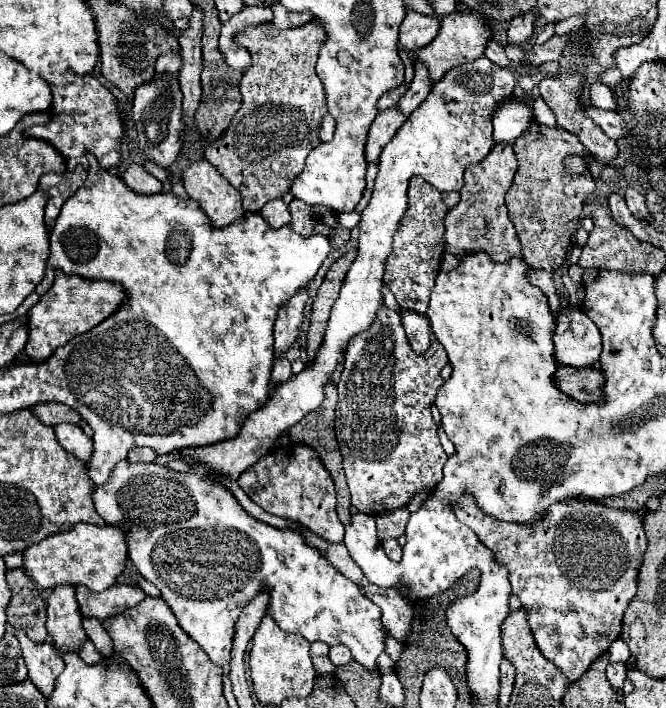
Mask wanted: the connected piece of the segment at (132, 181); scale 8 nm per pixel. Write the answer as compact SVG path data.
M129 166L123 172L123 180L131 190L141 194L157 194L163 190L163 184L155 176L151 176L143 166Z

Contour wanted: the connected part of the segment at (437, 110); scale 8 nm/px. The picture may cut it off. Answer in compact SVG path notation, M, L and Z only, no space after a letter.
M477 58L475 62L467 62L467 64L461 64L461 66L455 66L453 70L449 70L439 82L435 82L433 84L433 88L431 88L431 92L429 92L429 96L423 100L423 104L405 120L405 124L397 130L397 134L393 136L393 140L385 146L385 150L381 152L381 158L379 158L379 172L377 172L377 178L375 178L375 188L373 188L373 194L371 194L371 200L369 200L369 204L365 206L365 210L361 212L361 222L359 222L359 252L357 252L357 258L355 258L355 262L351 264L351 268L349 268L349 272L347 272L347 276L345 276L345 284L343 284L343 288L341 288L341 294L339 294L339 298L337 298L337 302L333 304L333 308L331 308L331 318L329 318L329 326L327 326L327 332L325 332L325 336L323 336L323 342L321 342L321 346L319 346L319 350L317 350L317 354L315 354L315 358L305 366L305 370L303 372L299 372L299 374L295 374L295 376L291 376L287 382L281 382L281 384L277 384L275 388L273 388L273 392L271 392L271 398L267 400L267 404L263 404L259 410L255 410L255 412L251 412L249 416L247 416L247 420L245 420L245 424L241 426L241 430L239 430L239 434L233 438L233 440L223 440L223 442L217 442L217 444L209 444L209 446L195 446L195 448L181 448L181 452L193 452L193 460L197 460L197 468L201 468L203 470L203 474L207 476L207 478L213 478L213 476L209 476L209 472L211 470L215 470L217 472L217 476L229 476L229 480L237 480L239 476L241 476L241 472L245 472L247 468L251 468L257 460L261 460L269 450L271 450L271 446L275 444L275 440L281 436L281 434L285 434L293 424L297 424L305 414L309 414L309 412L313 412L313 410L317 410L319 406L321 406L321 402L323 402L323 398L325 398L325 384L329 384L331 382L331 378L333 378L333 372L337 370L337 366L339 366L339 362L345 358L345 348L347 348L347 344L349 344L349 340L353 338L353 336L357 336L359 332L363 332L365 328L369 328L369 324L373 324L373 320L375 320L375 316L377 316L377 308L381 308L383 306L383 294L381 294L381 288L383 288L383 274L385 274L385 260L387 260L387 256L389 256L389 252L393 250L393 236L395 236L395 232L397 232L397 226L399 226L399 220L403 218L403 214L405 214L405 210L407 210L407 184L409 184L409 178L411 176L421 176L425 182L429 182L429 184L433 184L435 188L439 188L439 192L451 192L451 190L461 190L461 186L463 186L463 172L465 172L465 168L467 166L471 166L471 164L477 164L477 162L481 162L489 152L491 152L491 148L493 148L493 140L491 140L491 132L493 132L493 124L491 124L491 118L493 118L493 108L495 108L495 104L497 102L501 102L503 98L507 98L507 96L511 96L513 94L513 88L515 88L515 76L513 76L513 72L509 70L509 68L501 68L501 66L497 66L497 64L493 64L489 58Z

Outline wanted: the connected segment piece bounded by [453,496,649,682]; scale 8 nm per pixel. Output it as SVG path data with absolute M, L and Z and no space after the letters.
M463 496L453 504L457 518L469 526L479 540L493 550L497 560L509 568L509 580L513 594L521 598L523 608L529 614L529 624L535 634L535 642L541 654L557 666L569 682L579 680L585 668L609 650L609 644L621 634L621 620L637 592L637 572L647 546L643 532L643 516L647 506L637 510L609 508L595 500L567 500L553 504L549 512L531 524L507 524L491 516L485 516L471 500Z

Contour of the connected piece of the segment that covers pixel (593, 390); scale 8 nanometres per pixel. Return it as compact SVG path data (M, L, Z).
M559 366L555 380L567 396L573 396L579 402L599 404L605 400L605 394L603 394L605 376L601 370Z

